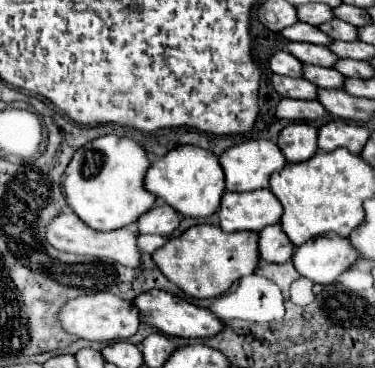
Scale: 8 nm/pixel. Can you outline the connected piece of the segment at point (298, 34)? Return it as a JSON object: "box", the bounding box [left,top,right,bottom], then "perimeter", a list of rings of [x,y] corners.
{"box":[281,23,331,45],"perimeter":[[[297,23],[297,25],[291,25],[289,29],[283,29],[281,37],[285,37],[287,41],[301,41],[301,43],[315,43],[315,45],[331,43],[331,39],[325,33],[321,33],[321,29],[307,23]]]}

